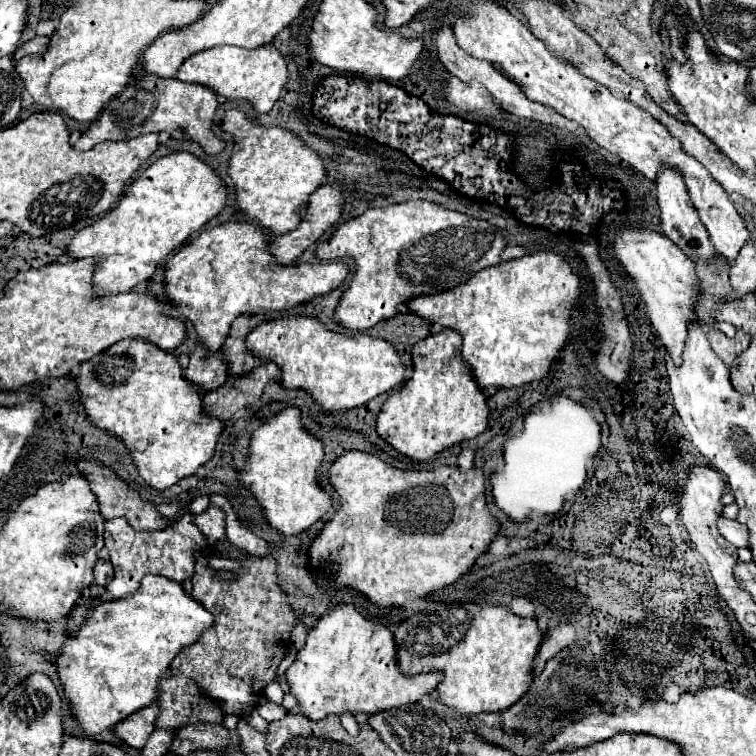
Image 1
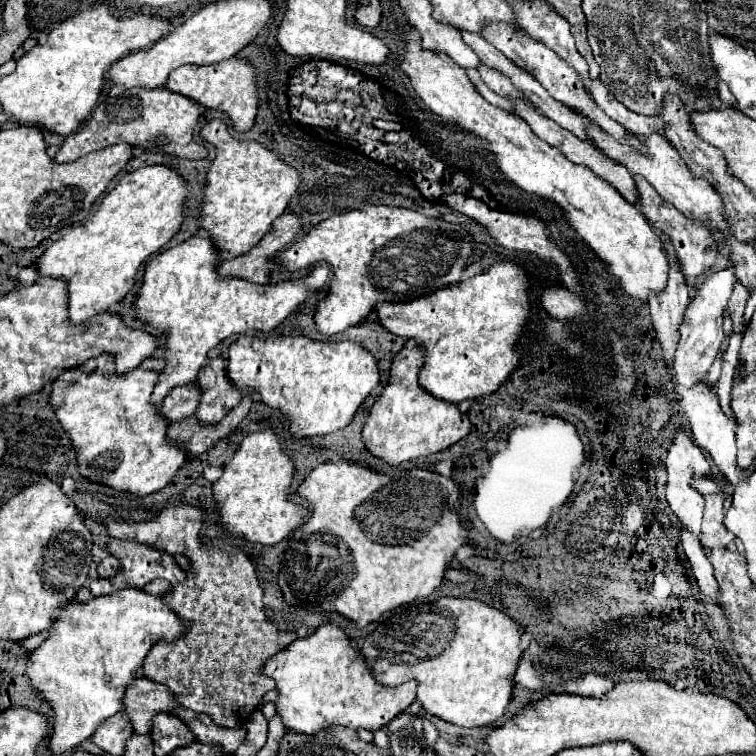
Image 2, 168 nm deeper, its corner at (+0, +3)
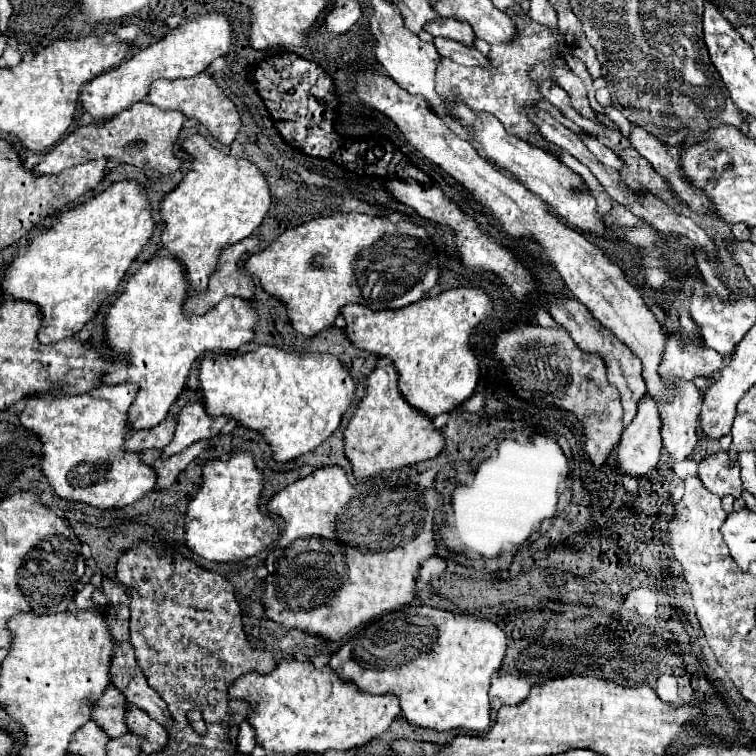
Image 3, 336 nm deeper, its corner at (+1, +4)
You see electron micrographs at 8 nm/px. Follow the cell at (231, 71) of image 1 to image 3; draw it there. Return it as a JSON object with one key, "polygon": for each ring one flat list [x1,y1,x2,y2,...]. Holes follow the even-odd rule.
{"polygon":[[209,72,179,80,155,80,149,90,149,102,161,110,181,110,187,118,197,118,223,144,231,144,241,128,241,114,237,106,225,96,225,92,217,86,215,76]]}

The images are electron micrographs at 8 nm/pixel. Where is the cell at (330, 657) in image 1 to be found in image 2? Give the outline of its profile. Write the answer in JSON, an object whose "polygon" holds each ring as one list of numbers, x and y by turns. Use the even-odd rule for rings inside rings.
{"polygon":[[326,623,324,627,318,627,312,635,300,637,290,643,288,649,280,651,274,659,268,659,264,667,260,669,260,675,270,677,276,681,276,691,278,697,274,701,276,705,276,715,280,715,286,731,302,733,302,735,316,735,316,731,322,731,326,727,342,725,350,727,354,731,358,729,368,729,368,731,378,731,386,727,396,715,400,715,414,699,416,699,416,681,408,681,400,687,384,687,372,679,372,673,364,659,360,657,358,649,350,645,350,639,346,633,332,623]]}

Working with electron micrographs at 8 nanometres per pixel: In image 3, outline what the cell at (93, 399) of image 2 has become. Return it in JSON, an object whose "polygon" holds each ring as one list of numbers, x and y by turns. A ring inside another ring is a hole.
{"polygon":[[131,382,117,386,99,386,87,394,71,396,63,394,63,390,47,392,41,396,31,396,23,414,21,424,33,432,37,432,43,440,43,474,49,478,53,490,67,500,81,500,97,508,123,508,127,504,137,502,147,492,151,492,157,484,157,472,143,464,143,452,125,452,125,436,131,430,127,412,137,396,137,386]]}

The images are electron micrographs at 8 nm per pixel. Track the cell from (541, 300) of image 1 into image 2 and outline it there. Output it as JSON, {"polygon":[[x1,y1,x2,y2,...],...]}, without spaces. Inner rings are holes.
{"polygon":[[496,263,484,273,438,289,432,295,424,295,406,303,380,303,374,307,374,313,378,323,388,333,414,339,418,347,424,347,424,365,418,371,420,387,442,401,458,405,466,399,478,399,494,393,518,367,520,353,516,351,516,341,524,331,526,319,530,317,528,277,516,263]]}

